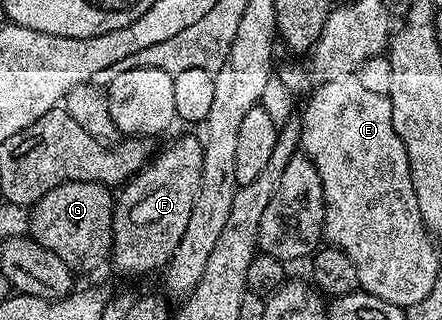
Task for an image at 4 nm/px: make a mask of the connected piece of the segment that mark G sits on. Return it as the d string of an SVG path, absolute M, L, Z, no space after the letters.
M65 182L45 194L29 212L29 228L41 246L53 250L71 267L72 273L91 272L111 255L111 219L115 213L113 192L108 185Z

